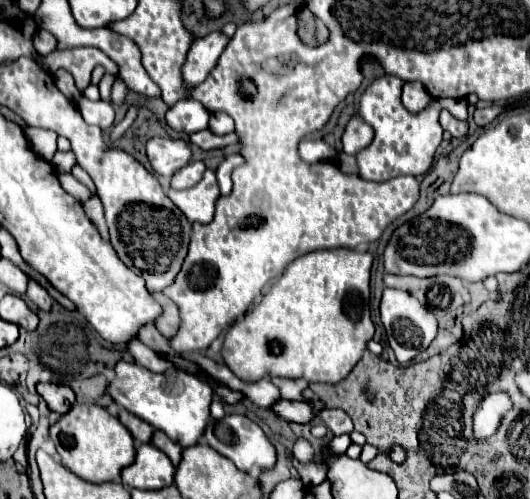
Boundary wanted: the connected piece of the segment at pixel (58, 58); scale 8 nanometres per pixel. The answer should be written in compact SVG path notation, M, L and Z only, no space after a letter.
M74 47L74 49L64 49L64 51L52 51L50 55L40 59L40 67L48 71L56 71L56 69L70 71L80 91L84 89L84 83L90 79L90 73L96 65L102 65L106 73L112 73L112 75L118 73L116 63L108 61L104 51L96 47Z

